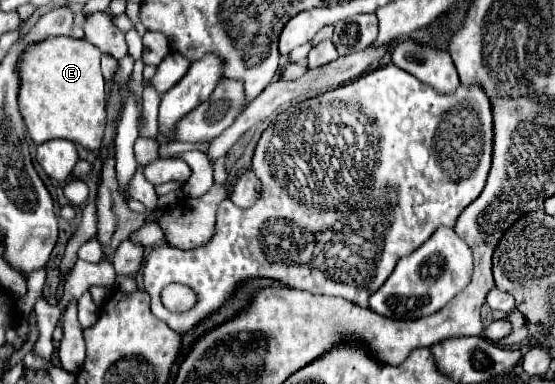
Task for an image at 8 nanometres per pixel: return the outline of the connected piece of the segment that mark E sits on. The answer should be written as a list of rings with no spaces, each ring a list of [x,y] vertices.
[[[48,37],[22,53],[22,61],[18,61],[18,107],[28,135],[36,145],[50,139],[68,139],[90,151],[100,149],[106,127],[106,79],[100,71],[100,55],[102,53],[94,45],[74,37]]]

